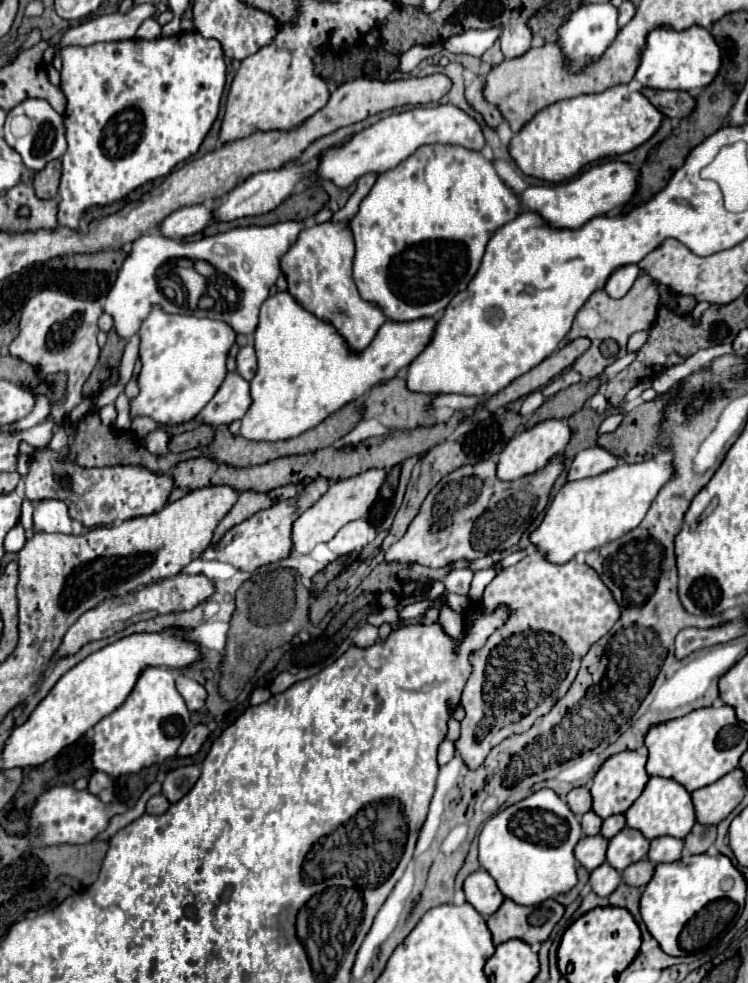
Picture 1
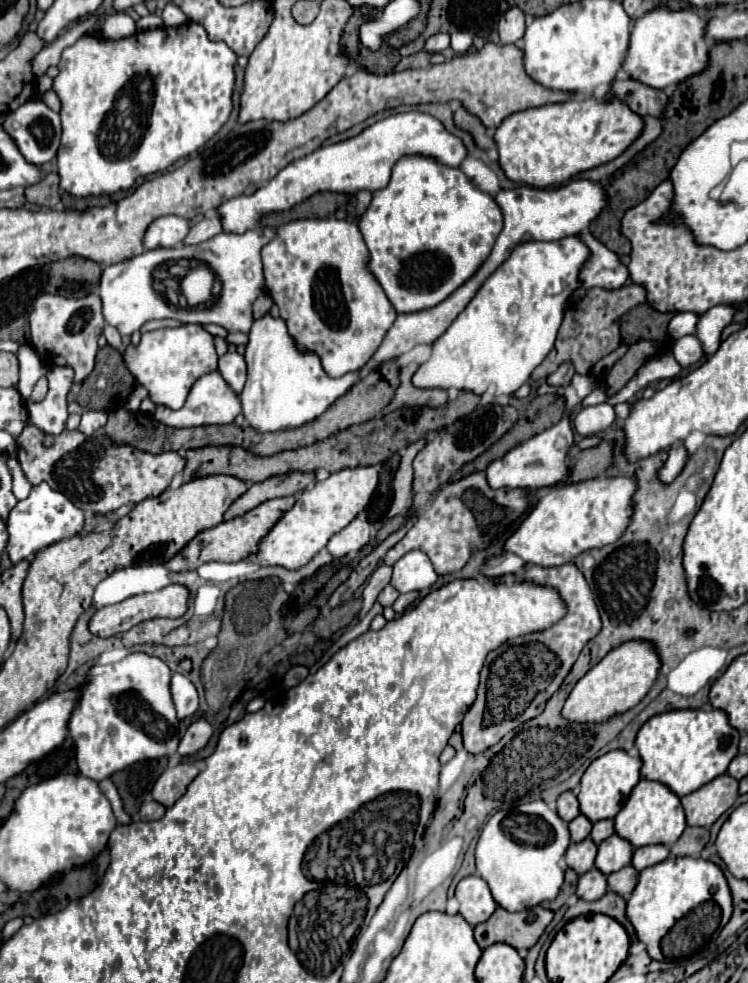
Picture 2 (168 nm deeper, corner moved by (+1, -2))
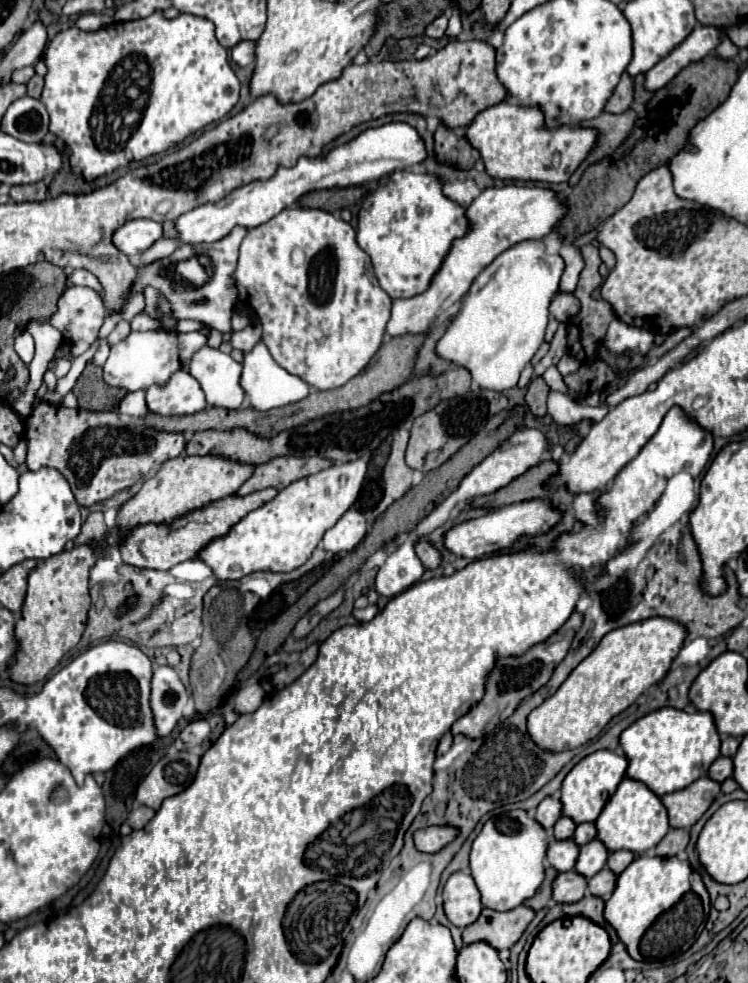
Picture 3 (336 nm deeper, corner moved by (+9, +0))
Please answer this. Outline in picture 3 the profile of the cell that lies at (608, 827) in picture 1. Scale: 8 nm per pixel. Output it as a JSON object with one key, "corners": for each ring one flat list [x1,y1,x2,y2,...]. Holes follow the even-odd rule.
{"corners":[[580,823,576,825,576,831,574,831,574,843,576,845,586,845,588,841,596,839,596,825,594,823]]}

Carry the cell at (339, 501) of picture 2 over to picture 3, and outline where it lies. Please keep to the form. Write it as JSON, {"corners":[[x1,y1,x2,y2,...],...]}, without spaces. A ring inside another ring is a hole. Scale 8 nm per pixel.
{"corners":[[369,456,338,463,314,475,302,477,262,507,242,517,230,531,218,539,212,539,196,553,196,559,206,563,218,580,239,580,254,571,294,571,308,561,322,535,350,509,359,497,366,479]]}

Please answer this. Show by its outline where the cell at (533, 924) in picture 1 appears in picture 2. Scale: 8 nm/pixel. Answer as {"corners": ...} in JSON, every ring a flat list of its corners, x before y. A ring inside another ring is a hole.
{"corners":[[498,907,488,921,474,927,474,937,482,949,494,943,508,943,514,949,530,949,538,943,554,913,544,907,532,907,518,913,508,913]]}

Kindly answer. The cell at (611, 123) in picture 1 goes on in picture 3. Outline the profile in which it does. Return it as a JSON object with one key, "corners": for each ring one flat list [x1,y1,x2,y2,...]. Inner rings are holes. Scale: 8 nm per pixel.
{"corners":[[500,101,498,105,480,111,466,127,464,137,480,153,486,173,494,179,562,183,568,181,568,177,592,151,596,135,596,129,582,127,546,129,538,107,520,107,512,101]]}

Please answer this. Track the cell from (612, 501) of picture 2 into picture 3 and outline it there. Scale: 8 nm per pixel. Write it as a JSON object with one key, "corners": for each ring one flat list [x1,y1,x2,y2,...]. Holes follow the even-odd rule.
{"corners":[[522,501,522,503,514,503,508,507,500,507,490,511,488,515,464,521,454,525,452,529,448,529,444,533,444,547,464,559,480,559,484,555,492,555,496,551,508,549,512,547,512,543,520,537,520,535,538,535,548,531,550,527,554,527,560,521,562,513,554,511,550,507,548,501]]}

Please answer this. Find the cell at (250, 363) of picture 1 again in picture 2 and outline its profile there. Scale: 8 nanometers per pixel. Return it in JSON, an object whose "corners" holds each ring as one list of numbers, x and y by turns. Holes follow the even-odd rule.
{"corners":[[226,353,218,359,218,371,226,379,226,383,240,393,246,383,246,361,240,353]]}

